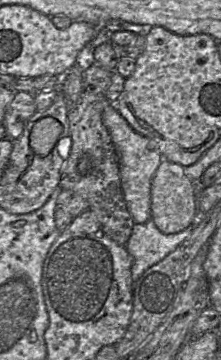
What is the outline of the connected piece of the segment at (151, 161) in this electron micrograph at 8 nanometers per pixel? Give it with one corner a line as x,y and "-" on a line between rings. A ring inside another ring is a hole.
109,102
102,113
102,121
114,143
119,163
121,186
129,212
135,223
151,219
151,183
163,157
145,136
137,133
121,116
115,103

